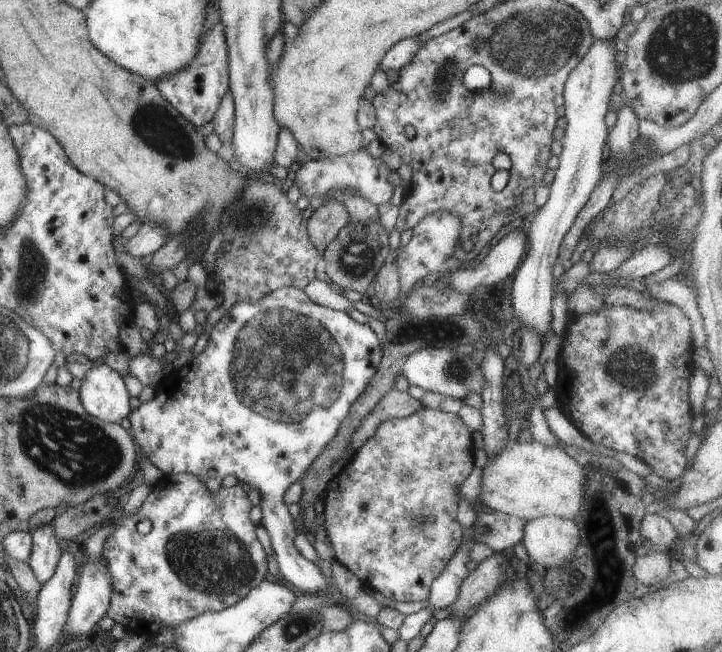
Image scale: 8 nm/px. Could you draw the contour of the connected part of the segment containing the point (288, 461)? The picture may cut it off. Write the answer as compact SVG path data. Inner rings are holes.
M284 287L272 290L262 296L257 302L238 302L230 306L219 320L212 326L206 346L203 351L193 357L188 364L180 370L173 370L171 374L162 378L157 387L157 393L146 402L142 402L137 408L130 411L128 420L135 442L139 444L140 456L145 456L149 462L165 473L189 473L196 476L207 490L215 492L220 486L221 479L227 474L235 476L238 482L243 482L250 488L257 489L260 494L260 525L265 528L270 538L270 545L274 552L277 568L280 576L287 584L304 592L319 595L328 583L321 575L314 562L305 559L293 545L293 537L298 533L287 505L282 501L285 489L297 479L300 479L305 469L313 462L313 459L321 452L327 441L336 433L340 420L347 414L352 402L365 390L368 380L375 374L381 357L381 347L377 336L371 331L367 323L359 324L353 321L345 311L336 311L311 302L302 289Z

